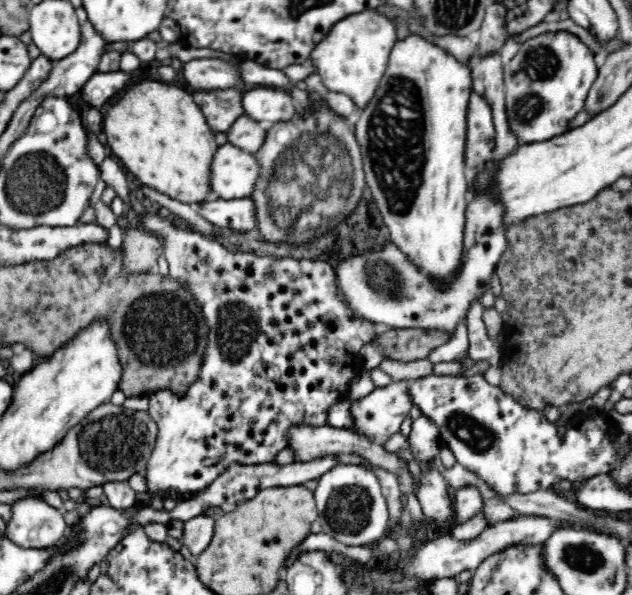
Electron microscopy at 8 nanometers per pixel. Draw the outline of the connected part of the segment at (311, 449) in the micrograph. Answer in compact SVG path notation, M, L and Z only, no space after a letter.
M291 426L288 429L290 440L288 445L294 449L296 453L295 462L311 461L315 457L323 457L327 453L357 453L364 459L367 459L374 466L379 466L393 474L399 482L399 490L402 494L418 494L421 485L420 477L422 474L414 475L408 468L406 459L398 456L398 452L389 452L385 450L383 443L371 441L368 437L363 436L355 431L339 429L329 426Z

